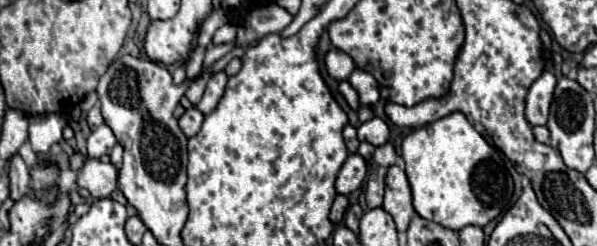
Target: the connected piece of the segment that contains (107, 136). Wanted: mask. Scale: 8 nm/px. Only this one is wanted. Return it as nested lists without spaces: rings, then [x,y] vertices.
[[[101,124],[87,138],[87,156],[89,158],[101,158],[105,154],[111,154],[115,144],[117,144],[117,138],[115,138],[113,130],[107,124]]]

